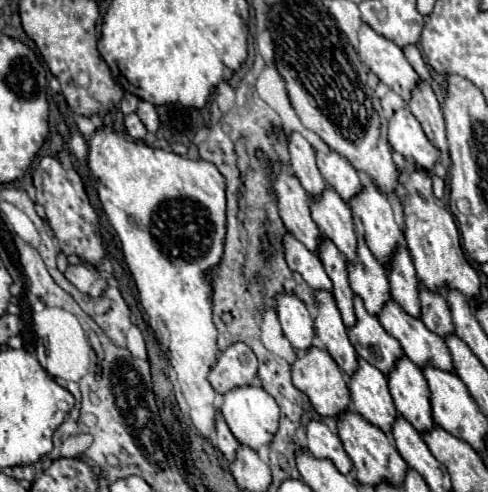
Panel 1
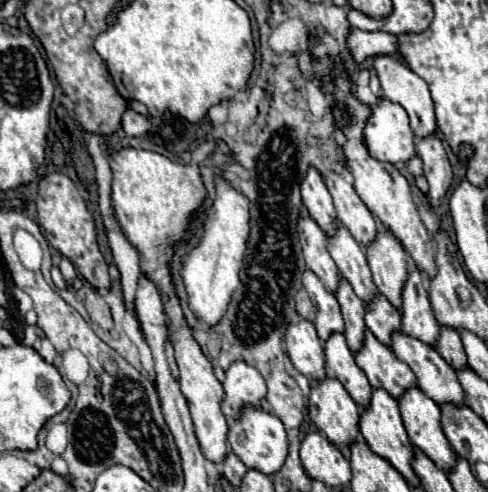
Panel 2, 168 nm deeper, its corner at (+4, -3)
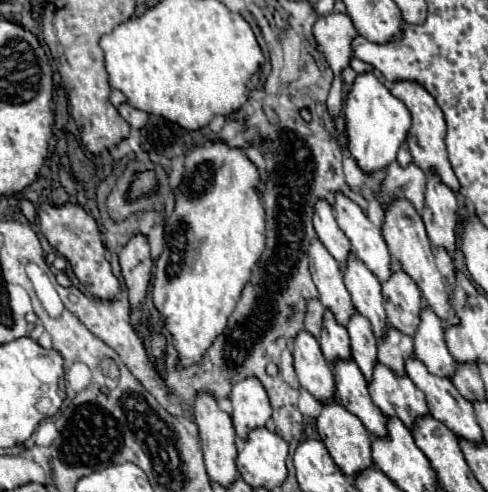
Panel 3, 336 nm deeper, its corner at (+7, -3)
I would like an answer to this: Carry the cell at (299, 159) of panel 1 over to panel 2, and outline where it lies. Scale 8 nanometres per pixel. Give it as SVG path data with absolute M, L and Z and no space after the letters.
M308 170L306 178L302 182L302 200L304 200L304 206L308 208L310 216L326 232L326 236L334 236L336 228L338 228L338 218L334 212L330 192L318 170Z

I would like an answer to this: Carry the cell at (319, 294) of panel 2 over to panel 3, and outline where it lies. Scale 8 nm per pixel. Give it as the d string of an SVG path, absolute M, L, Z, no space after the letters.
M325 310L323 318L323 330L319 336L319 344L323 350L323 356L333 362L337 358L351 358L351 348L349 348L349 336L345 326L341 326L331 310Z

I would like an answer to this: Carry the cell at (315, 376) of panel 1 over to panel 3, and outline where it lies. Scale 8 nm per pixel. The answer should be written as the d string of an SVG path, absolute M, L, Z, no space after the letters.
M337 400L323 404L315 424L317 424L317 432L319 432L321 440L323 440L323 444L327 446L331 458L335 460L335 464L341 468L341 472L345 476L355 476L359 470L363 470L363 468L373 464L369 430L365 430L363 422L355 414L345 410L345 406L341 406Z

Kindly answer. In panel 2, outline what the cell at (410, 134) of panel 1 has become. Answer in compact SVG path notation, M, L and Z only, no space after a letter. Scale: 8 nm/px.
M380 98L370 106L372 116L364 126L364 144L368 154L380 162L406 162L414 156L414 132L408 124L406 110Z

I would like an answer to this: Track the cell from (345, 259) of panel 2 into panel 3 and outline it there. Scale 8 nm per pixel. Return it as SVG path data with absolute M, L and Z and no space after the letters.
M349 252L349 258L345 266L341 266L341 272L343 272L343 282L351 294L353 306L357 308L359 314L369 318L373 334L381 336L383 330L387 328L387 316L383 310L381 284L377 276L353 252Z

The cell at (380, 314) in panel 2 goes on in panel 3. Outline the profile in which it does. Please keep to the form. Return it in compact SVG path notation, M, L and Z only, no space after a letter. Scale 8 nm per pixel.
M389 326L389 328L385 328L385 338L377 340L377 356L395 374L405 374L403 362L407 358L415 356L413 338L409 338L407 334L401 334L397 328Z

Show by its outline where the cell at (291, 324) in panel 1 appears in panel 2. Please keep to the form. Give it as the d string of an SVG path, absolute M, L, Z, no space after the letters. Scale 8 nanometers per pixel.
M302 320L298 324L288 324L286 354L290 356L294 368L308 380L326 378L324 342L318 338L312 322Z

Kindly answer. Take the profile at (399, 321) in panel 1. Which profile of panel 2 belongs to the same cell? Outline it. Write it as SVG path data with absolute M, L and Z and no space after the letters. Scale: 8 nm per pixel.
M396 334L392 340L392 352L398 360L406 362L418 378L420 390L440 404L464 404L464 390L456 372L440 358L436 350L406 334Z

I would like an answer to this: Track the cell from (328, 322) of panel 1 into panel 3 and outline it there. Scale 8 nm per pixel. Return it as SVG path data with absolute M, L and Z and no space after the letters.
M337 358L333 362L335 370L335 398L359 420L373 436L385 436L385 416L377 406L373 406L373 400L367 392L367 380L361 374L355 360Z

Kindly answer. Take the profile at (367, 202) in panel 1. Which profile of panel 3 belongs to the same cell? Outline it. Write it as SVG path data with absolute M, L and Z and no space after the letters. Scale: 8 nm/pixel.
M397 264L391 268L391 278L381 284L385 298L387 322L407 336L413 336L419 324L419 312L423 308L421 292L413 278L399 270Z

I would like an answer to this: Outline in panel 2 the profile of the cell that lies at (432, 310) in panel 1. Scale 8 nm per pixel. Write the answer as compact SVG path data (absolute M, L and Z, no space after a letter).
M442 328L438 344L436 344L436 352L452 366L452 370L464 370L468 368L466 362L466 352L460 340L460 334L452 328Z

